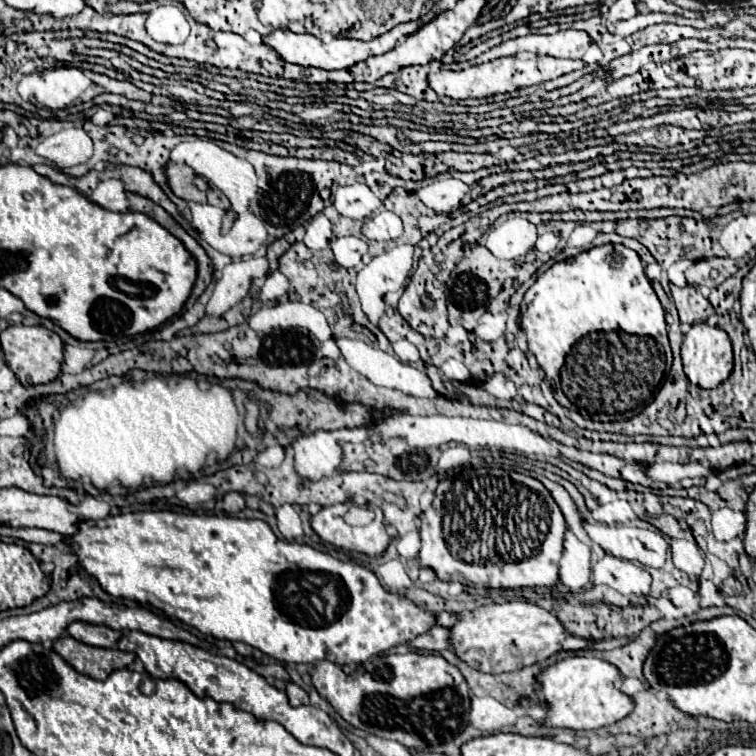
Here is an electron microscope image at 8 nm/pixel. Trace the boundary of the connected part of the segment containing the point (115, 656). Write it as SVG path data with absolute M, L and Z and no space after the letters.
M61 635L53 649L79 673L89 675L93 679L107 679L113 671L129 667L137 655L117 651L117 649L101 649L101 647L89 647L71 635Z

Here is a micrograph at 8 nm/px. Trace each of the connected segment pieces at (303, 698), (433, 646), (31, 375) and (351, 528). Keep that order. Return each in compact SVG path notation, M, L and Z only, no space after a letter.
M291 681L291 683L287 683L285 693L287 693L289 703L291 703L293 707L299 707L299 705L309 705L309 695L307 695L307 691L305 691L303 687L295 685L293 681Z
M437 625L429 633L419 635L413 641L409 641L409 645L417 649L427 649L427 651L445 651L449 649L449 629Z
M9 325L1 333L1 349L5 353L5 361L11 367L11 371L17 375L17 379L29 387L39 383L53 381L61 371L63 361L63 343L57 333L45 329L45 327L27 327L27 325Z
M347 503L323 507L317 515L311 517L313 531L327 543L343 547L347 551L359 551L365 555L381 555L389 545L389 535L385 533L383 513L379 507L373 507L373 521L367 525L349 525L343 515L349 509Z

